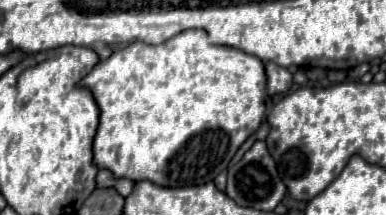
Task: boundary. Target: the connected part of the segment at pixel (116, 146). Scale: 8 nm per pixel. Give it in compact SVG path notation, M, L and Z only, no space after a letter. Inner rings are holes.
M185 30L171 40L163 44L145 44L145 42L133 42L117 52L111 54L111 58L101 60L83 80L81 86L89 88L101 108L101 120L99 120L99 130L93 142L93 154L95 154L95 164L99 168L111 170L117 178L129 178L133 182L137 180L151 180L159 186L193 186L193 184L207 184L213 182L231 162L239 146L261 126L267 110L267 76L265 76L265 64L261 58L241 52L237 48L229 46L215 46L207 44L207 32L205 30Z

